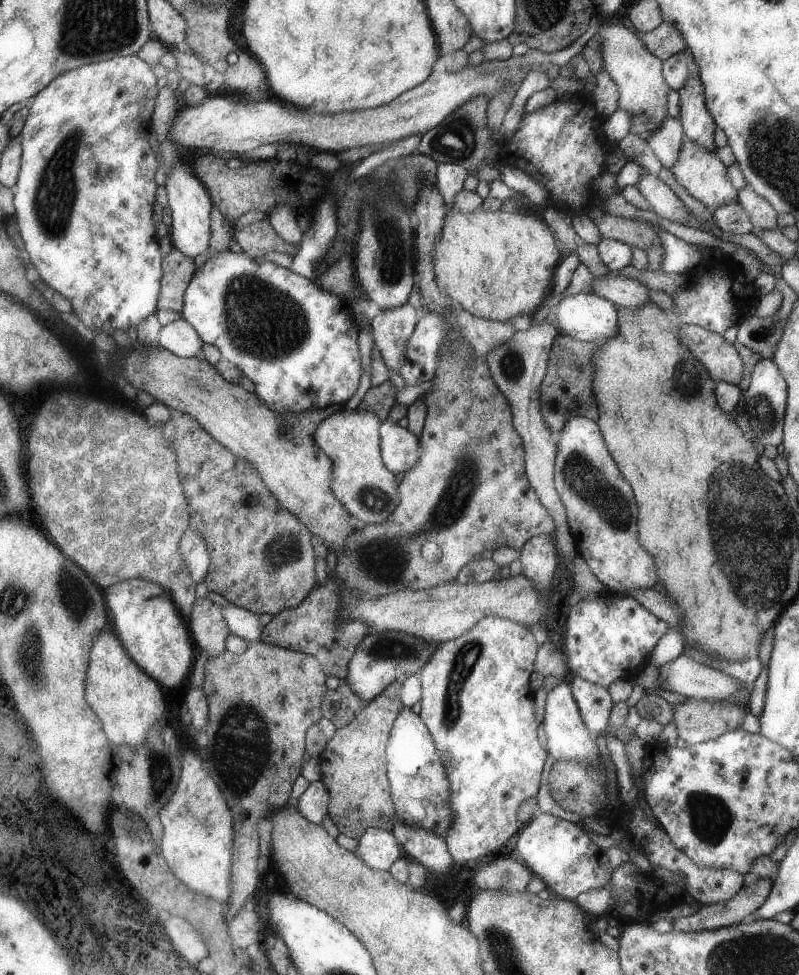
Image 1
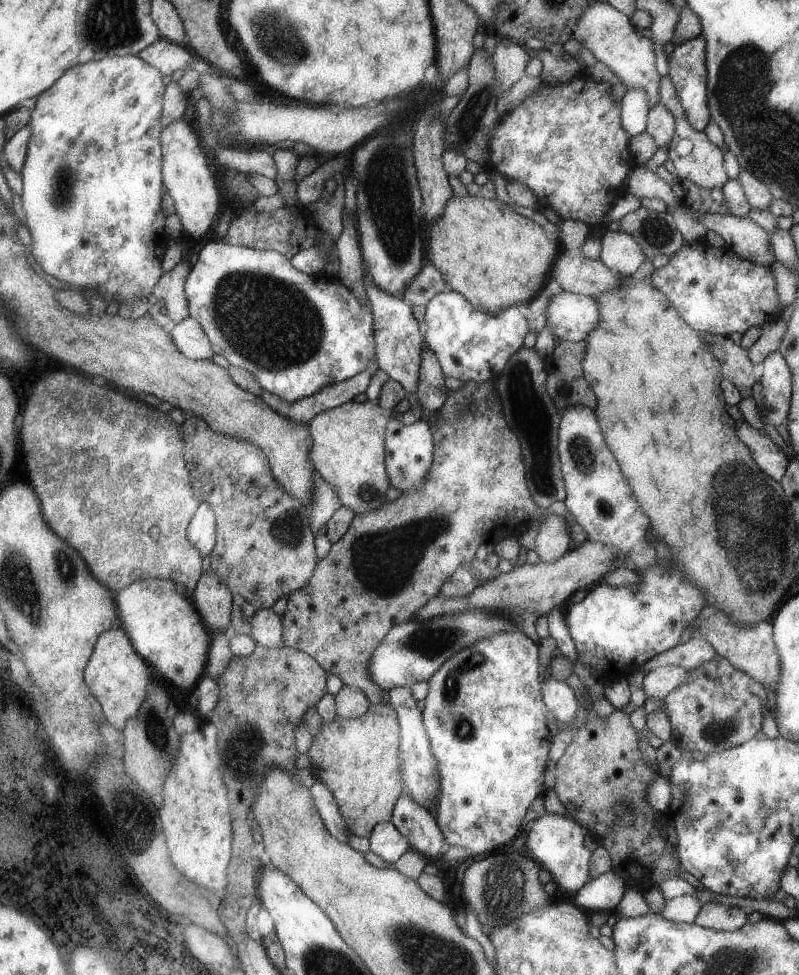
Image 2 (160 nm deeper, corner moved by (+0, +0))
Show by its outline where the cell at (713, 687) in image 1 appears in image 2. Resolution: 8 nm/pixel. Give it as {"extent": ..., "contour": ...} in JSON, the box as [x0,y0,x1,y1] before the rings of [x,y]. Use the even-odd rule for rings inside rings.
{"extent":[642,666,687,700],"contour":[[[665,666],[651,670],[642,682],[646,696],[664,700],[678,685],[687,681],[687,670],[682,667]]]}

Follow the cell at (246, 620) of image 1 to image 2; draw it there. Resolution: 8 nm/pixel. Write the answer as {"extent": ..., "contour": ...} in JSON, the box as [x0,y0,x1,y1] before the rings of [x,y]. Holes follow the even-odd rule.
{"extent":[250,607,285,648],"contour":[[[272,607],[257,609],[253,616],[253,629],[250,635],[258,646],[264,648],[282,648],[285,646],[285,628],[280,614]]]}

